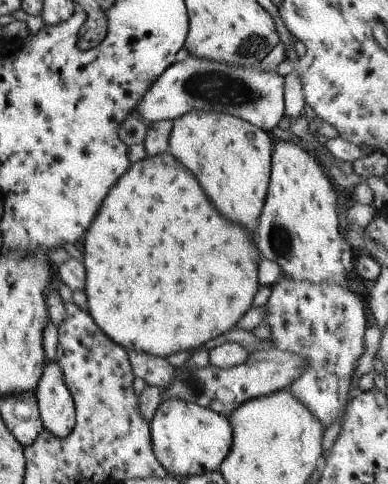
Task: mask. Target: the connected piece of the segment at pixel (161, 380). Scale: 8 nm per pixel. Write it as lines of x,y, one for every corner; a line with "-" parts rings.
130,350
127,351
127,359
134,378
140,377
144,383
161,390
167,388
175,376
175,369
166,358

